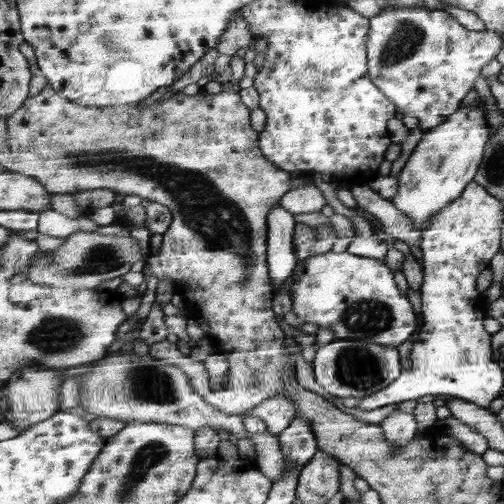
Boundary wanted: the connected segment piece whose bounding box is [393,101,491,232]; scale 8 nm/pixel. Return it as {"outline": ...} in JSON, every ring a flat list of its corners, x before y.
{"outline":[[481,101,481,107,463,106,443,124,425,131,397,176,399,194,393,204,413,220,420,232,424,232,430,220,457,201,466,192,467,185,475,181,491,136,485,110,484,101]]}

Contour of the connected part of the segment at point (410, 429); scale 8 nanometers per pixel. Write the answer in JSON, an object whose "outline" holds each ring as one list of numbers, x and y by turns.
{"outline":[[397,408,382,420,381,425,385,438,389,439,395,447,405,447,411,443,417,436,417,428,419,428,414,411,403,411]]}

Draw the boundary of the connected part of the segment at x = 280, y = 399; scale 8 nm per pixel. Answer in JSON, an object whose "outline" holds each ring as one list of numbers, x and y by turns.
{"outline":[[277,393,242,416,245,415,261,418,267,423,267,432,278,437,297,417,297,405,289,395]]}

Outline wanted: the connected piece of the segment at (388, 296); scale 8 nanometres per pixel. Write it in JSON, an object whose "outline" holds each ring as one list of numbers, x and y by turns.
{"outline":[[346,249,335,254,321,254,309,258,305,263,298,263,292,276,298,276,291,286,291,310,301,322,313,322,320,328,331,328,337,340,355,340,379,343,382,346,397,348,403,342,414,340,419,328,419,315,413,304,401,294,394,273,381,260,350,254]]}

